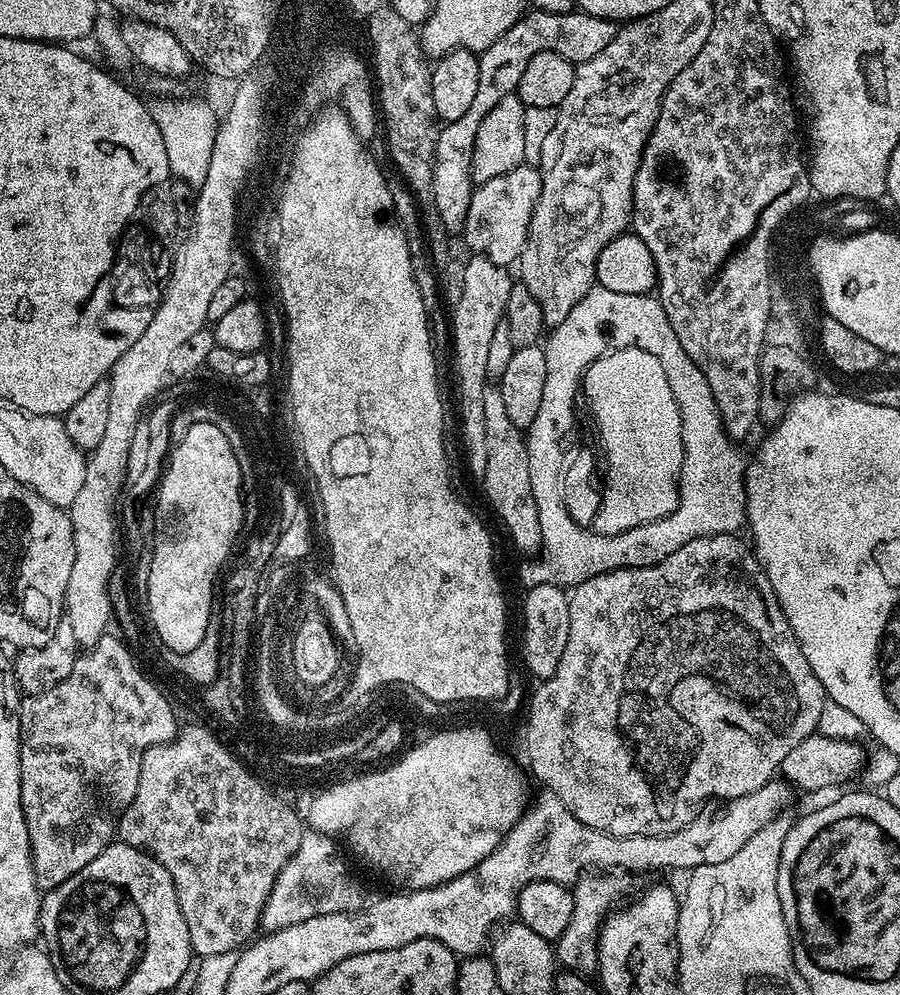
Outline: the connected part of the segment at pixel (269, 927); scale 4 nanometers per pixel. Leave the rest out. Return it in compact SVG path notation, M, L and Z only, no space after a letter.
M315 830L305 831L298 850L280 871L274 890L260 916L260 928L265 933L306 922L306 918L351 912L361 907L360 884L352 877L347 862L340 857L336 847L338 844L333 837Z

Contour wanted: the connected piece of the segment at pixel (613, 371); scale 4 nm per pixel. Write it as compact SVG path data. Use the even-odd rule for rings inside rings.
M618 348L588 367L582 388L588 391L588 404L608 455L608 490L594 521L595 531L613 536L669 516L680 504L684 443L680 407L662 362L646 350Z

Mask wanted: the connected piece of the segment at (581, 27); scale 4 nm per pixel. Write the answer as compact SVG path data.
M573 10L566 14L550 14L549 12L525 11L498 42L494 42L484 52L479 53L480 77L478 78L478 94L474 94L474 107L471 115L479 118L487 114L503 96L513 95L522 78L522 70L526 70L526 62L539 52L562 54L571 64L578 65L594 58L594 54L602 54L606 46L616 37L617 25L611 20L603 20L600 16L592 16L589 12Z

